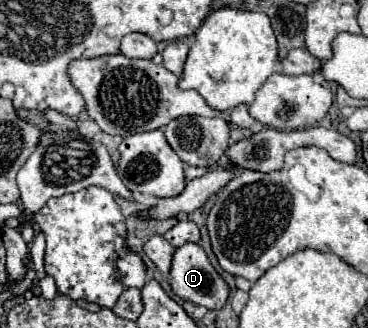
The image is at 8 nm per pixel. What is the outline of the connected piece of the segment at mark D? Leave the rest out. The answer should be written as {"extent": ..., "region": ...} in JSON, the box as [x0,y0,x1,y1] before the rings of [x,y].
{"extent":[170,243,230,309],"region":[[[188,243],[188,245],[174,249],[172,269],[170,269],[170,287],[180,299],[190,301],[194,305],[202,305],[206,309],[222,309],[226,305],[228,293],[230,293],[228,285],[218,275],[218,271],[212,267],[204,249],[198,243]]]}

